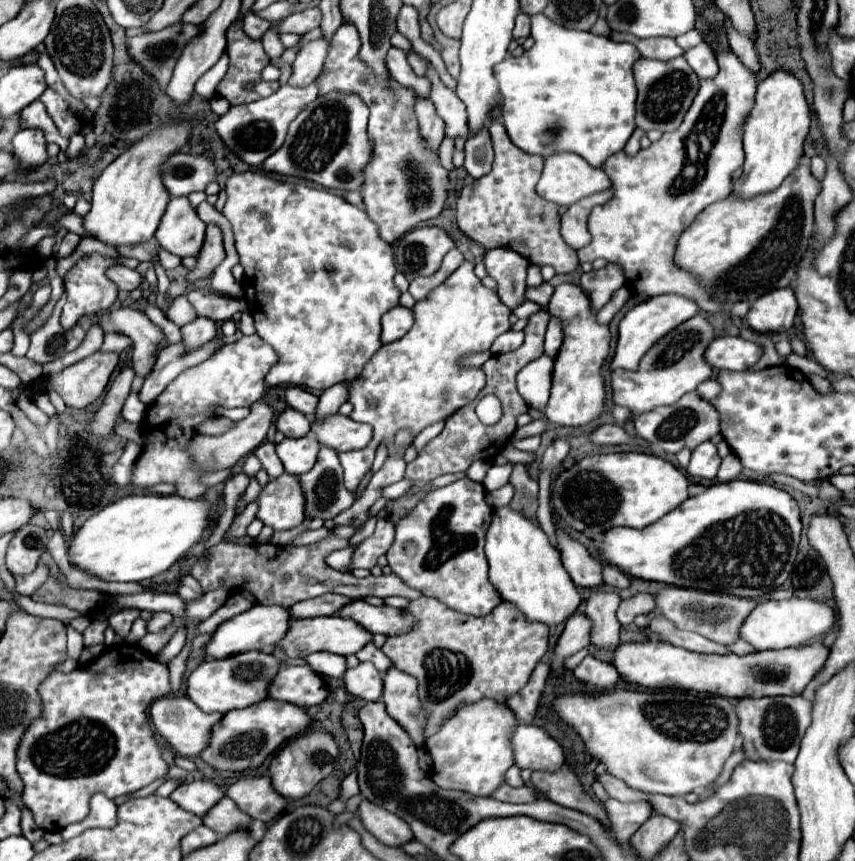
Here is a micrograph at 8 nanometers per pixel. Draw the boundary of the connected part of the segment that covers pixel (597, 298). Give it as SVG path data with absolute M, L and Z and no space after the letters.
M608 265L600 271L592 271L590 275L582 275L582 289L590 297L594 313L598 313L610 301L612 293L624 285L624 273L620 271L620 267L614 265Z

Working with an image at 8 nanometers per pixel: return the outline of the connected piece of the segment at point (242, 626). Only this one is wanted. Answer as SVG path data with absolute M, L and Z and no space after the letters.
M254 605L252 609L224 621L214 633L210 643L206 645L206 657L208 659L220 659L228 655L238 655L244 651L270 651L280 639L284 639L288 627L290 627L292 615L288 607L274 607L274 605Z

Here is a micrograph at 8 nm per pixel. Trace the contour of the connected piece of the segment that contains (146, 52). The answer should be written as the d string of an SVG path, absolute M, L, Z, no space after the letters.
M174 23L172 27L166 27L164 31L136 35L132 39L126 39L128 55L134 63L144 67L144 73L156 79L160 91L166 91L166 85L170 83L174 65L184 45L190 39L194 39L200 31L202 31L200 25Z

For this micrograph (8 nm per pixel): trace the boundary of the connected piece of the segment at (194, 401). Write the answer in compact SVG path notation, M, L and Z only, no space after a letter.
M250 335L238 339L236 343L222 345L214 355L210 355L200 365L180 373L146 411L146 417L142 421L144 447L136 463L132 483L142 487L156 483L174 483L178 487L180 497L194 499L202 495L208 487L198 483L198 479L204 473L196 473L192 469L192 457L186 451L188 443L198 433L198 425L214 415L212 409L216 405L250 407L260 397L264 397L264 375L268 373L272 363L276 363L276 359L278 355L276 351L272 351L268 343L264 343L258 335Z

